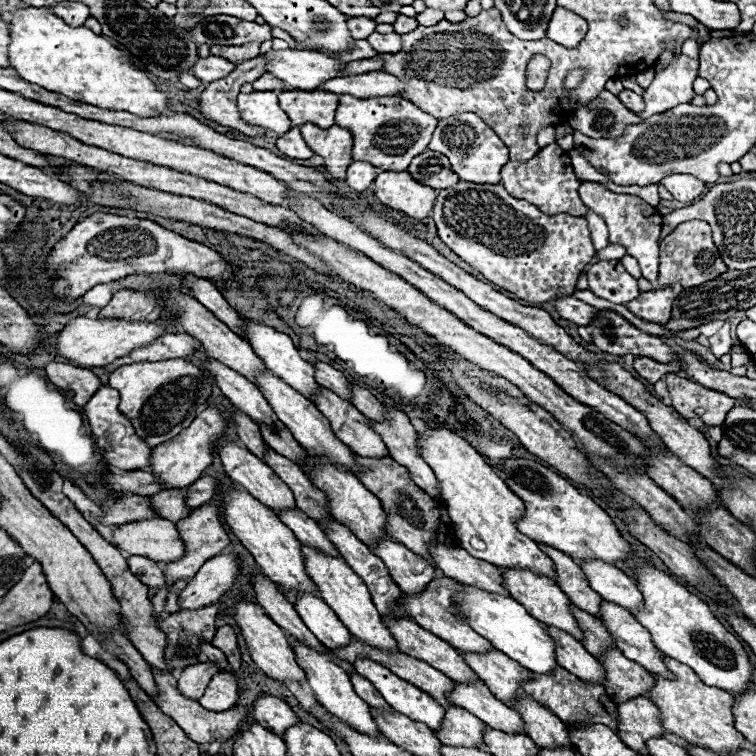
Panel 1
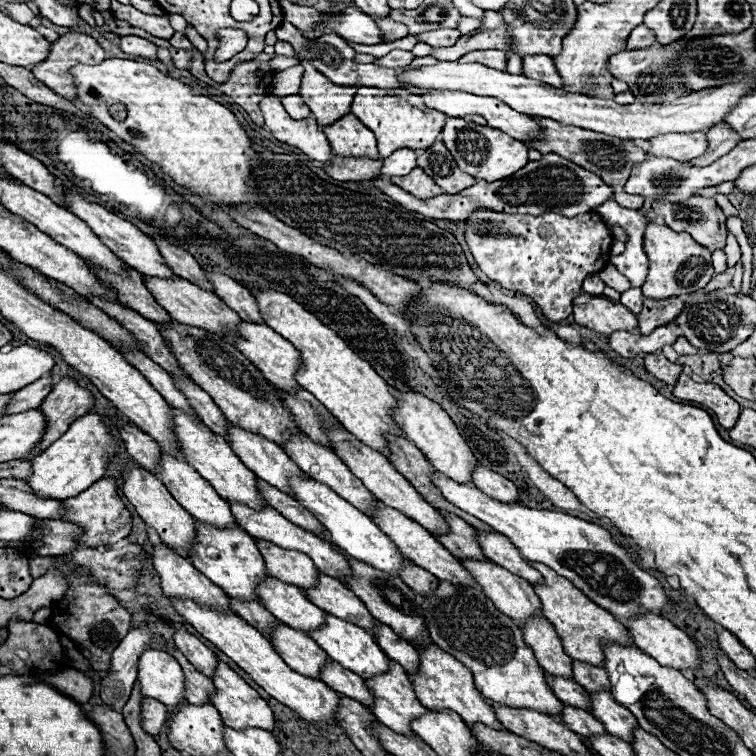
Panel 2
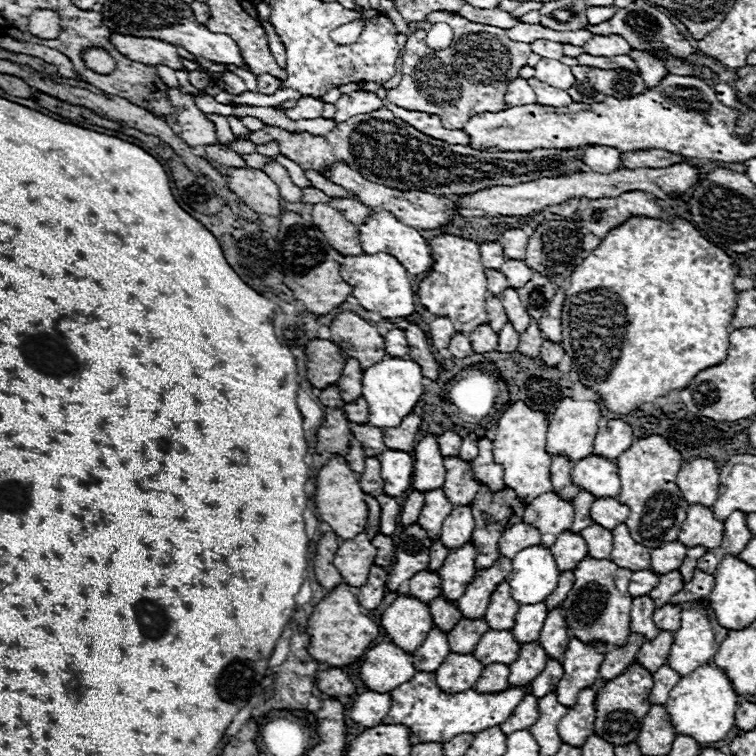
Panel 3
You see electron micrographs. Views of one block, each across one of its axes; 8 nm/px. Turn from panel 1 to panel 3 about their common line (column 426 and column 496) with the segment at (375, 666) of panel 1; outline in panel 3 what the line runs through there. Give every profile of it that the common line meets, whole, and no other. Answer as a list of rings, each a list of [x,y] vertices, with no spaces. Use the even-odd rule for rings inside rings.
[[[416,672],[412,680],[400,684],[390,692],[392,708],[382,720],[382,724],[404,724],[410,728],[410,744],[422,742],[450,742],[458,734],[478,734],[486,728],[502,724],[518,706],[518,702],[528,694],[526,688],[508,688],[498,694],[478,694],[466,690],[460,694],[444,694],[434,680],[434,674]]]

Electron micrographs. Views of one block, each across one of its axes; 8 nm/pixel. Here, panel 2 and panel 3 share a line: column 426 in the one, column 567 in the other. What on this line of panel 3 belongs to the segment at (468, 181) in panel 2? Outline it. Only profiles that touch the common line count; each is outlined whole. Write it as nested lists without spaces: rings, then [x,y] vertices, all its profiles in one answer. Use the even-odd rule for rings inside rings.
[[[380,108],[368,116],[356,116],[342,124],[328,134],[324,134],[324,152],[322,152],[322,136],[312,136],[308,132],[288,132],[276,126],[264,126],[258,132],[246,136],[256,146],[278,142],[280,154],[300,164],[304,170],[322,172],[326,166],[344,162],[350,168],[362,172],[368,180],[378,184],[386,184],[388,188],[402,188],[402,190],[422,190],[440,196],[462,196],[474,194],[484,188],[492,186],[514,186],[530,180],[540,178],[554,178],[562,174],[574,172],[588,172],[586,164],[582,164],[582,156],[586,146],[568,148],[568,150],[554,150],[554,148],[538,148],[534,152],[478,152],[470,146],[454,146],[442,140],[434,140],[416,128],[410,128],[406,122],[392,116],[390,110]]]

